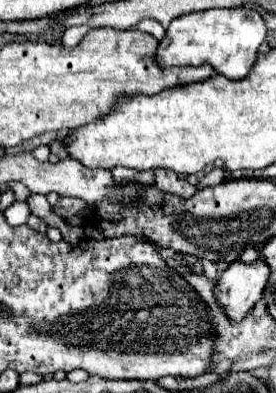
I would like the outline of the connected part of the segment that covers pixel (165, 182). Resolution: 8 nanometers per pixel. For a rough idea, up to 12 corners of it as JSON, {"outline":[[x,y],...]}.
{"outline":[[155,169],[163,193],[189,199],[197,189],[169,169]]}

